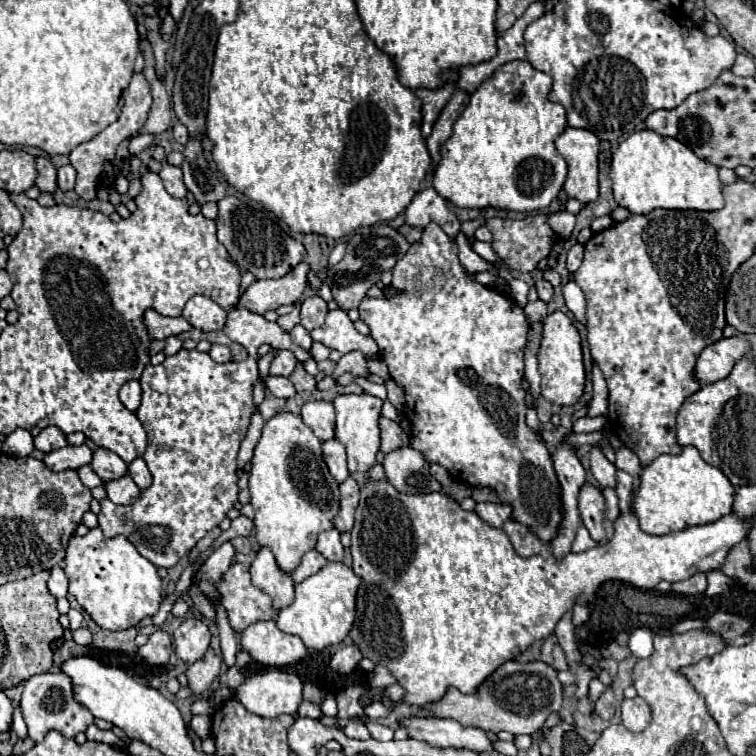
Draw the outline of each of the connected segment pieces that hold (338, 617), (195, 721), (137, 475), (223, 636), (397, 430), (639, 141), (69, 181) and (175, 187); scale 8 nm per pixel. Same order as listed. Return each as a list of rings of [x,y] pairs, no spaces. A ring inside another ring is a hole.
[[[329,562],[311,578],[295,584],[295,600],[277,612],[277,628],[295,634],[309,650],[341,644],[355,620],[355,594],[361,578],[343,562]]]
[[[193,716],[191,718],[191,730],[201,738],[209,738],[211,734],[211,716]]]
[[[135,458],[135,460],[129,464],[129,472],[127,472],[127,474],[133,478],[133,482],[135,482],[141,490],[151,484],[151,474],[149,474],[143,458]]]
[[[215,606],[217,610],[217,624],[219,624],[219,640],[221,640],[221,650],[223,650],[223,660],[227,666],[235,664],[235,654],[237,654],[237,638],[233,628],[227,624],[227,616],[221,606]]]
[[[379,418],[379,430],[381,430],[381,452],[391,452],[401,446],[409,446],[409,436],[401,430],[401,426],[395,420]]]
[[[653,130],[633,132],[627,140],[619,144],[619,148],[613,154],[609,176],[613,182],[615,202],[619,206],[625,206],[631,214],[649,214],[655,208],[665,208],[665,210],[719,210],[723,208],[723,196],[721,196],[723,184],[717,178],[717,166],[695,156],[679,140],[659,136]]]
[[[61,166],[59,168],[59,174],[57,174],[57,186],[63,190],[63,192],[67,192],[67,190],[73,190],[73,186],[75,186],[75,170],[73,170],[73,166]]]
[[[165,164],[159,172],[163,184],[165,184],[165,190],[173,196],[173,198],[185,198],[187,196],[187,188],[183,184],[183,174],[181,174],[181,168],[177,166],[171,166],[171,164]]]

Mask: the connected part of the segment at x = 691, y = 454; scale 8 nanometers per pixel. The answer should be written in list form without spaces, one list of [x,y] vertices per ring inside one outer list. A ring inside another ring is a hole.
[[[685,446],[681,454],[661,454],[651,464],[641,466],[639,486],[633,492],[633,514],[639,518],[639,526],[647,534],[679,532],[687,526],[715,522],[731,512],[733,484],[727,476],[707,464],[697,448]]]

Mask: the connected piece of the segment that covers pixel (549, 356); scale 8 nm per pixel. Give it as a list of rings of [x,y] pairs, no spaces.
[[[553,312],[543,320],[543,340],[541,340],[537,360],[539,360],[543,398],[553,402],[553,404],[573,406],[583,394],[585,368],[583,368],[579,332],[563,312]]]

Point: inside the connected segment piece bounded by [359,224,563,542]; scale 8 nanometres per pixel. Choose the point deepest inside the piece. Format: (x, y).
(455, 346)

